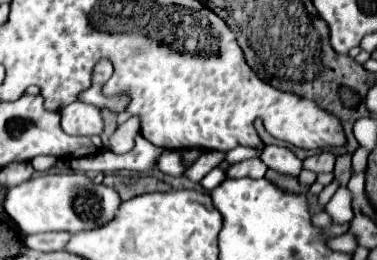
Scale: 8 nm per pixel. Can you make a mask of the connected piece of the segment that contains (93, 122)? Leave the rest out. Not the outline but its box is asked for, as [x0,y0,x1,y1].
[60,101,104,135]

